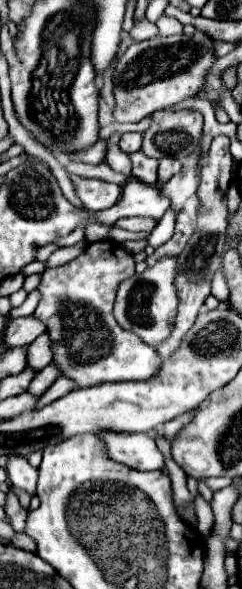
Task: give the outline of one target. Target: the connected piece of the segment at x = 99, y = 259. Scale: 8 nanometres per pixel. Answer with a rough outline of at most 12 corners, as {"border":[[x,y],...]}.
{"border":[[112,240],[44,270],[34,316],[78,388],[162,362],[112,306],[132,254]]}

